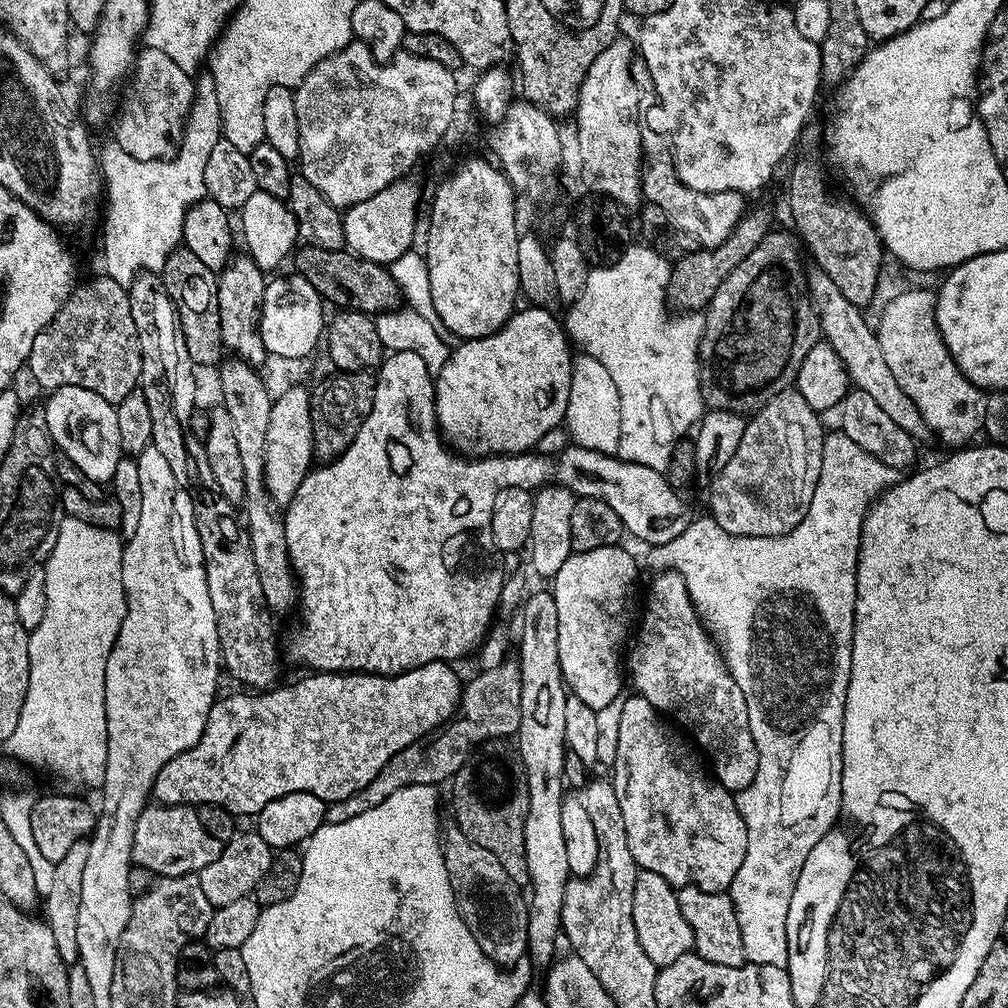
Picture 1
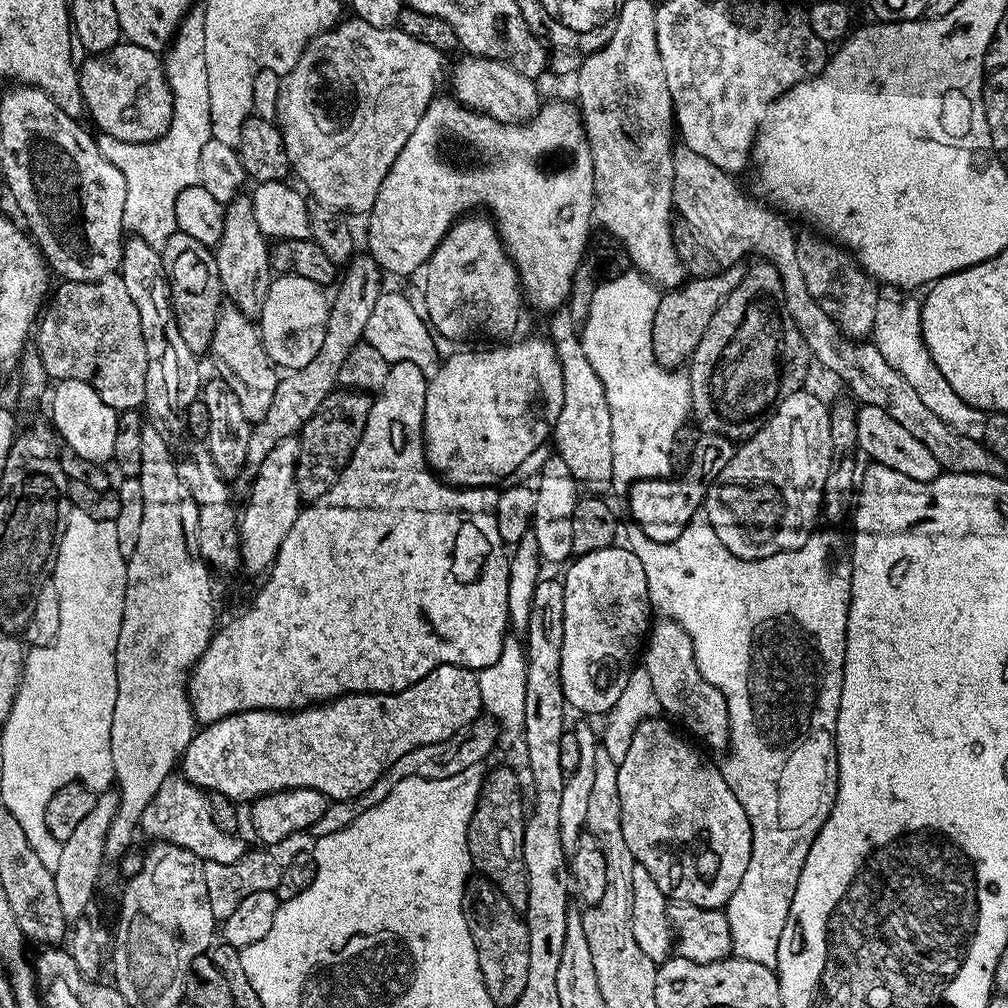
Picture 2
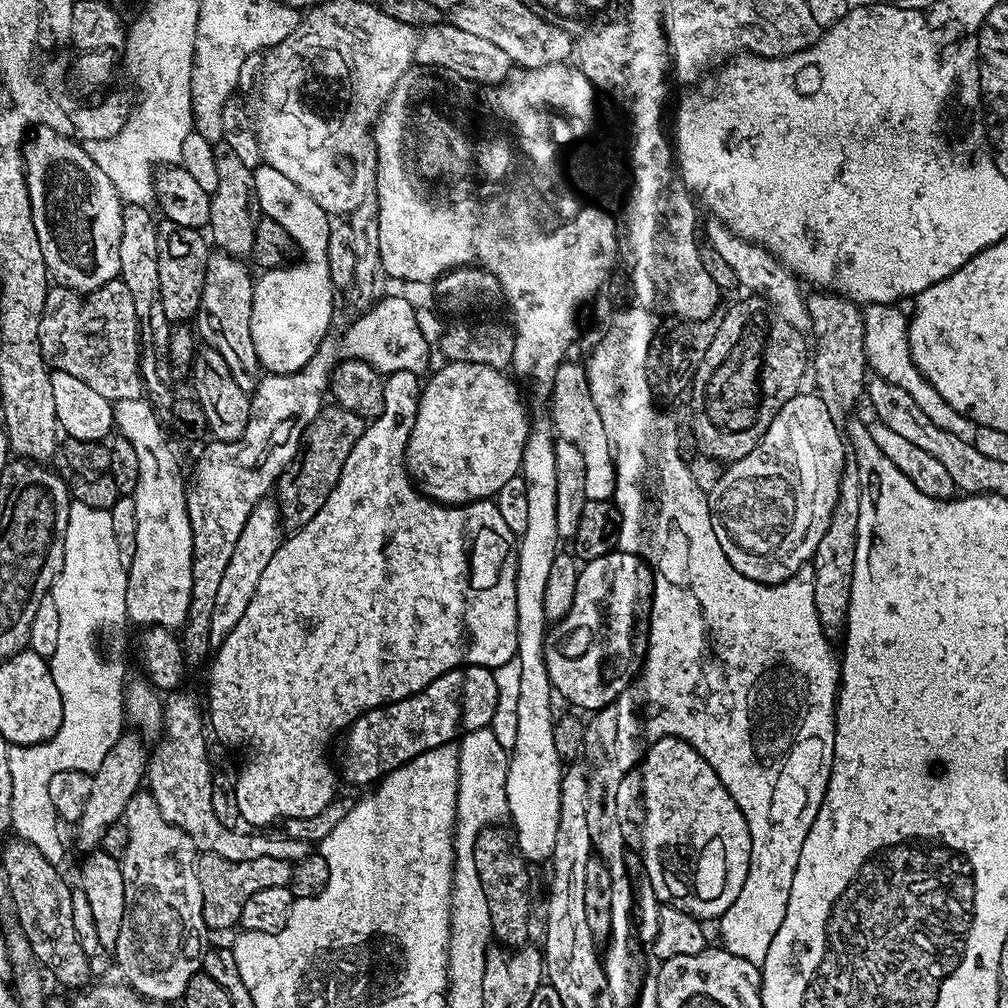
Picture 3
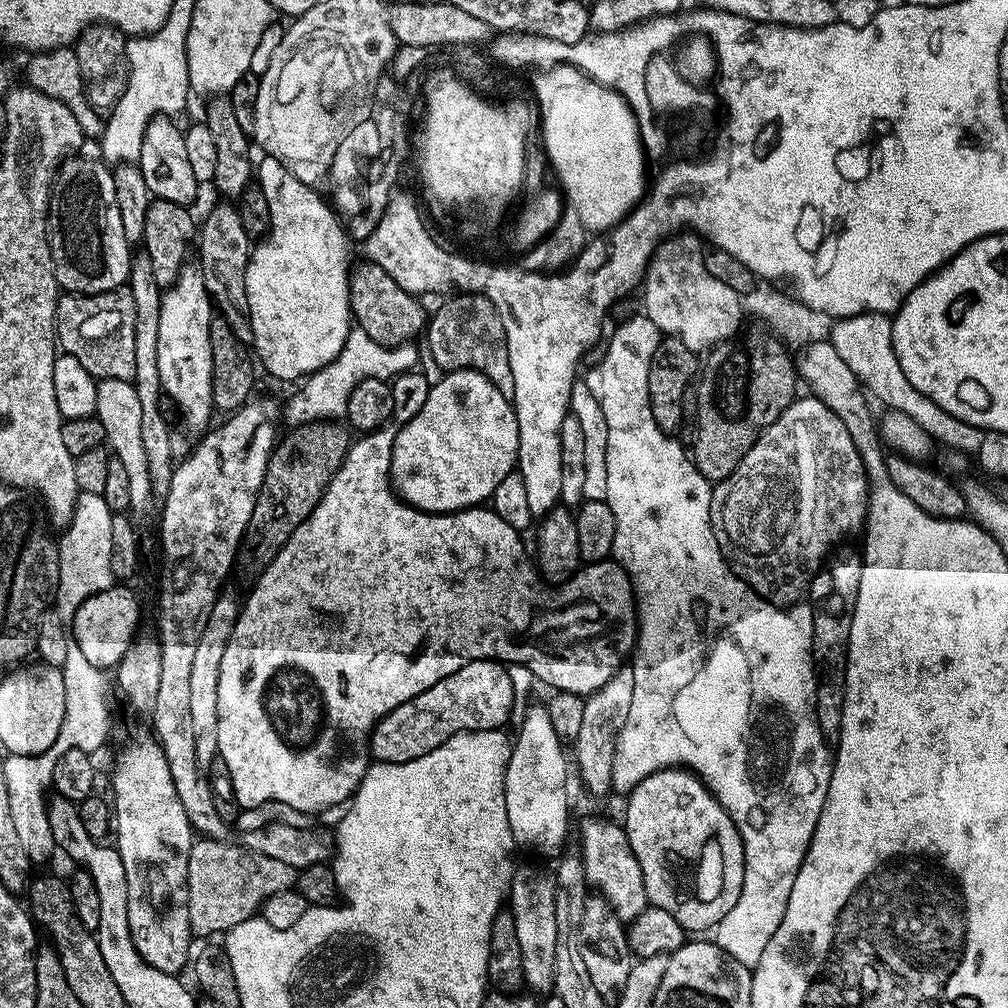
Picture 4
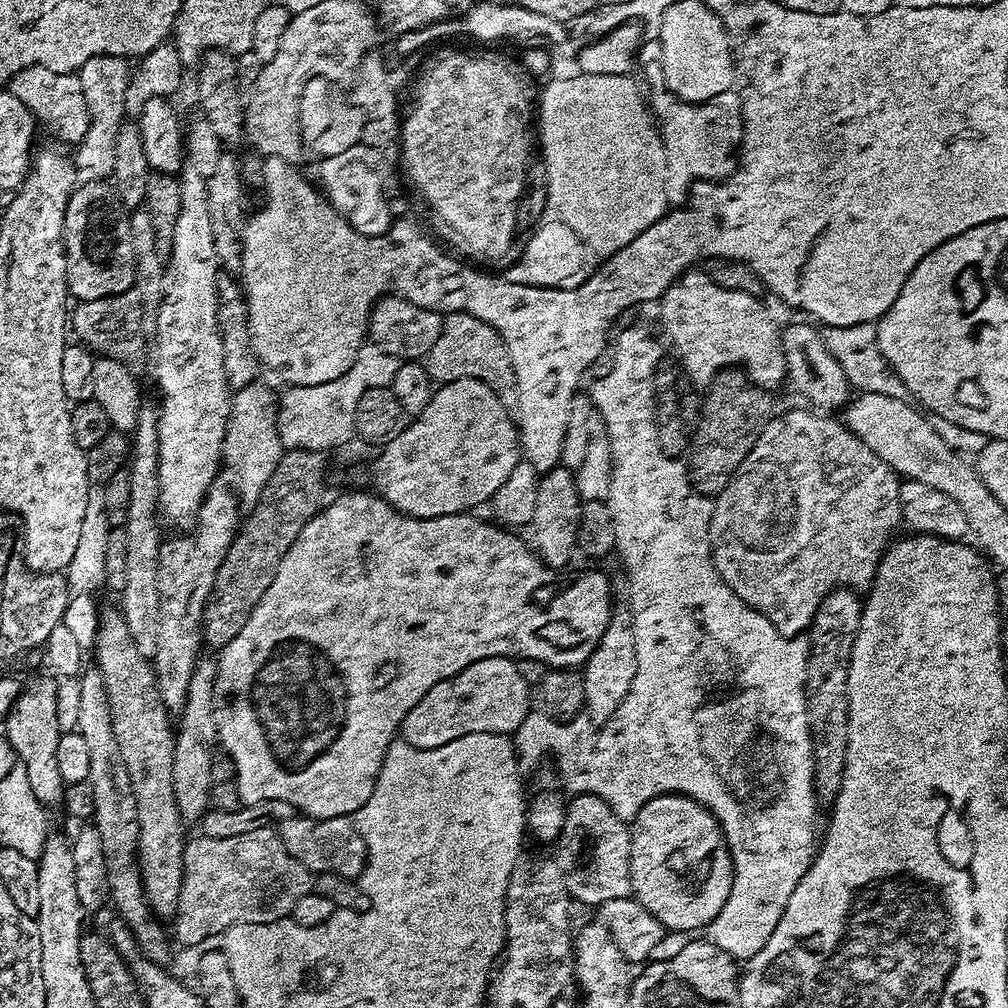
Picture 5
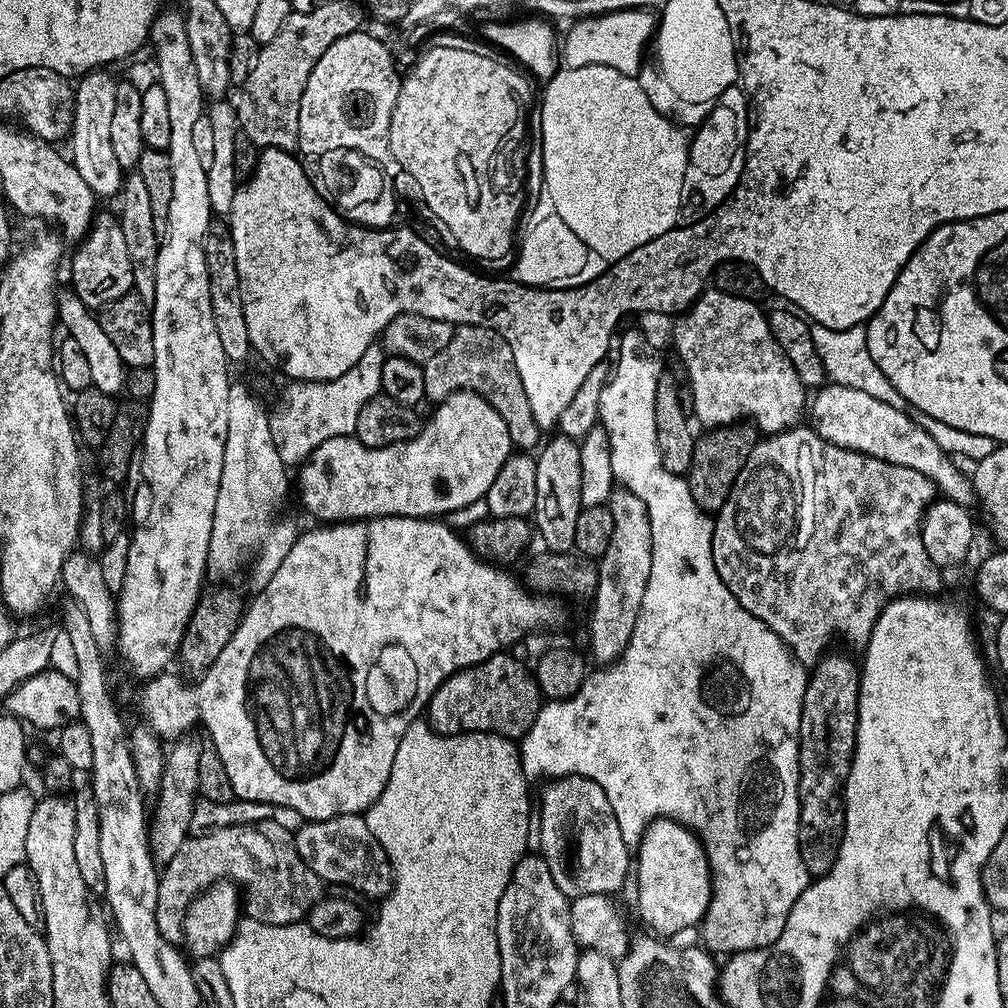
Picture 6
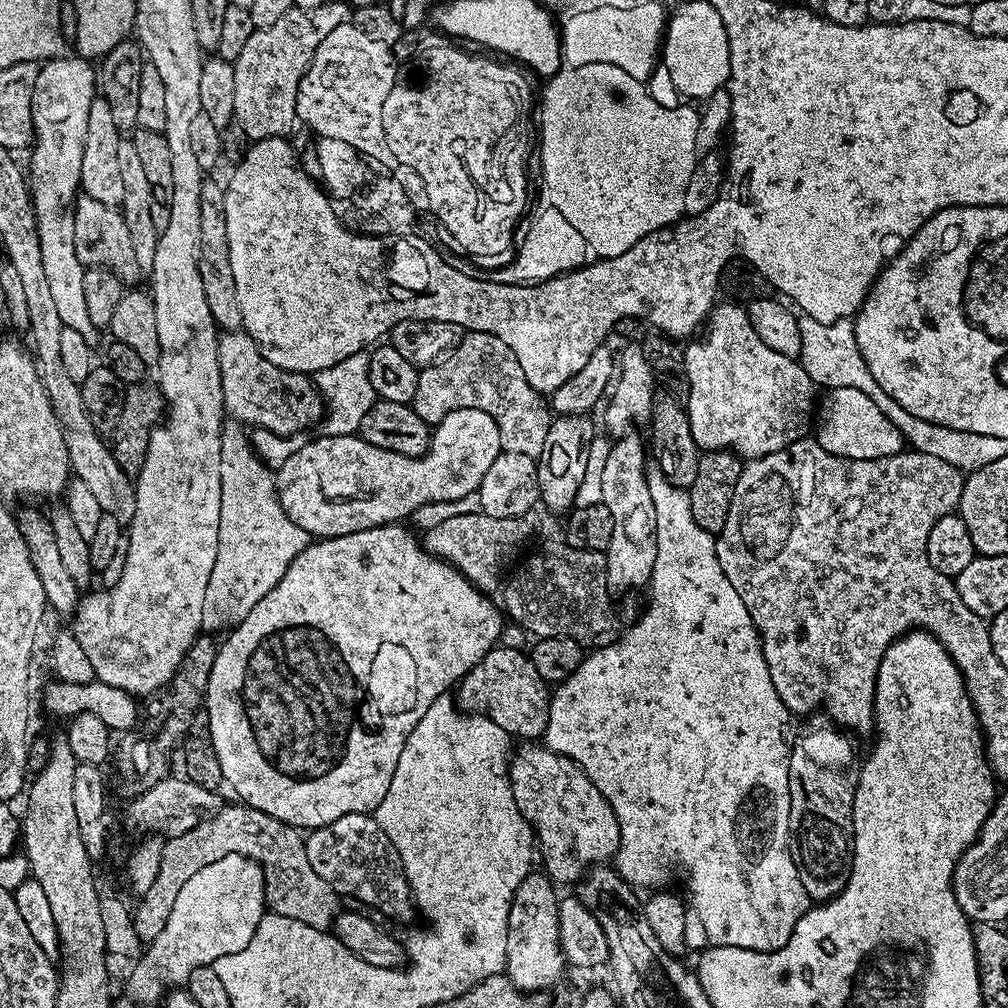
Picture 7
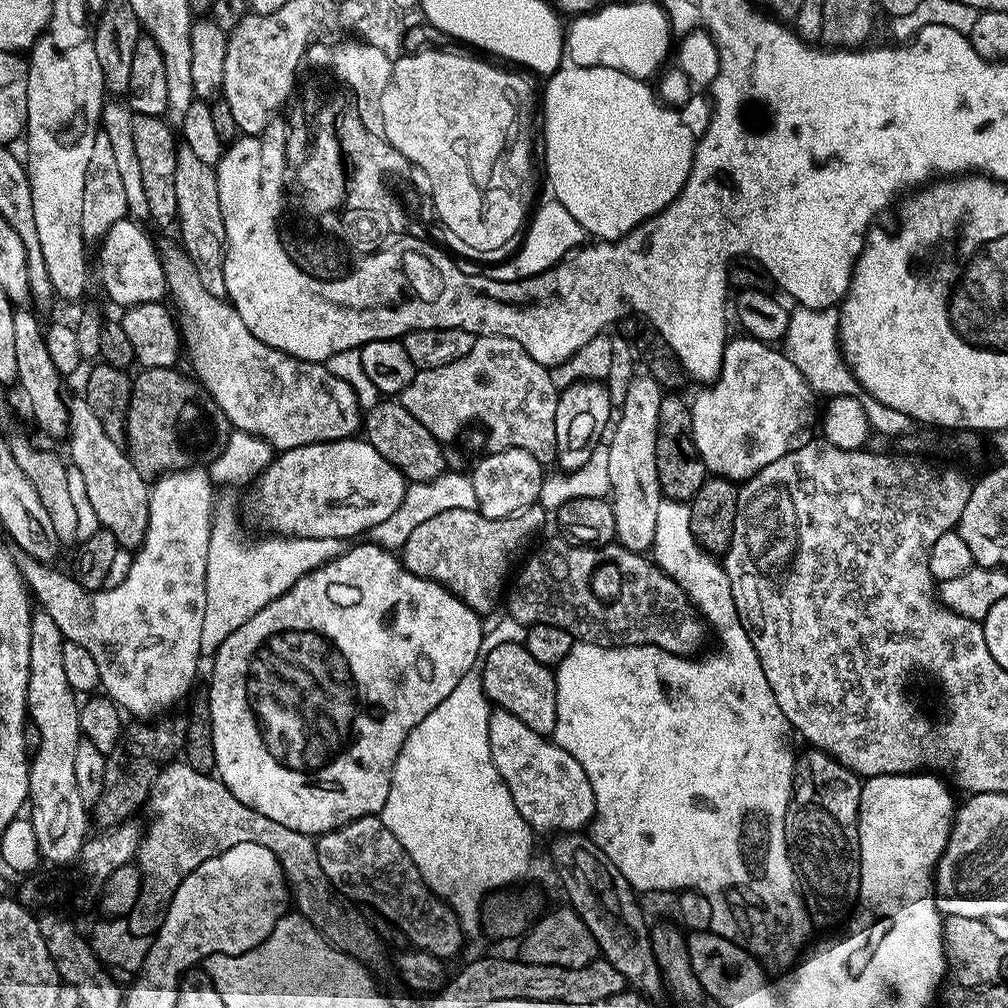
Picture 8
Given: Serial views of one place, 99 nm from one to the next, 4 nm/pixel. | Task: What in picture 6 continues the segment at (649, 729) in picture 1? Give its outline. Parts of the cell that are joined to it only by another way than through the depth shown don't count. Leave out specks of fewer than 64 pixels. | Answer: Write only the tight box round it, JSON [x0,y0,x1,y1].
[634,820,712,938]

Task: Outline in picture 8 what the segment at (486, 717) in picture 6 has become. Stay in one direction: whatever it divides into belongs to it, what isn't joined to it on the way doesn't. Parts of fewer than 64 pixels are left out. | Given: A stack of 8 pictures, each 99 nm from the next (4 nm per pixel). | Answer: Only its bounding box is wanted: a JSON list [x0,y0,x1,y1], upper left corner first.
[482,646,556,734]

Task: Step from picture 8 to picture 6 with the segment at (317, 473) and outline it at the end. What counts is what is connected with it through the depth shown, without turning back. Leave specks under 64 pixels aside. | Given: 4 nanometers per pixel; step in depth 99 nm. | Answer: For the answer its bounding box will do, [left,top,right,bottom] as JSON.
[300,392,514,522]

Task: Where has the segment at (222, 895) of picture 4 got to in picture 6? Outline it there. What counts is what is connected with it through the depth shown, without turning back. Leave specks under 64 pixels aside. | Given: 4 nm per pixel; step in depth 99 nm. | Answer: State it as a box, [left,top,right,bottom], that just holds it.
[156,822,325,945]

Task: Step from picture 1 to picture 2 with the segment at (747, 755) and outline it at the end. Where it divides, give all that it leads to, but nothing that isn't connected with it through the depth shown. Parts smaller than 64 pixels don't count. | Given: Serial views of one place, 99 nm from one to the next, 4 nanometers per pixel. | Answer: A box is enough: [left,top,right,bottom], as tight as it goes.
[642,618,730,749]

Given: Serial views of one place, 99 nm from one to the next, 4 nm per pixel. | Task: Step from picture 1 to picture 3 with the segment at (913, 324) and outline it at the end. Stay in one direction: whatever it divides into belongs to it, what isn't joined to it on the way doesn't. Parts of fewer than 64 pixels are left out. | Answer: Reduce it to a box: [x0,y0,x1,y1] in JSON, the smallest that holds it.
[863,304,977,440]

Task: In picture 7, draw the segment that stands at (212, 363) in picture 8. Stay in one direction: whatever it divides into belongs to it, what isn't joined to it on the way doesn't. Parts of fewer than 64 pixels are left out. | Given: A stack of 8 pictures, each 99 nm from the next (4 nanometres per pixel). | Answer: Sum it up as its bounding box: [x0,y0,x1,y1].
[218,332,326,437]

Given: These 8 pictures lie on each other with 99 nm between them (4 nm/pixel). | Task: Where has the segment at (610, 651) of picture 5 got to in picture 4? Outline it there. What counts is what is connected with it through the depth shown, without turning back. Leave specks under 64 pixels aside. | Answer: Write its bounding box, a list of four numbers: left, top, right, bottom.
[574,666,634,796]

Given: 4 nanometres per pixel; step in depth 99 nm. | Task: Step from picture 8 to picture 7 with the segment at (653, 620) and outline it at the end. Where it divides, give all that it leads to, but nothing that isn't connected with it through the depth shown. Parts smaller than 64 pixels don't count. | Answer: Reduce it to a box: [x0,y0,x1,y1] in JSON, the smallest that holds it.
[502,542,622,650]

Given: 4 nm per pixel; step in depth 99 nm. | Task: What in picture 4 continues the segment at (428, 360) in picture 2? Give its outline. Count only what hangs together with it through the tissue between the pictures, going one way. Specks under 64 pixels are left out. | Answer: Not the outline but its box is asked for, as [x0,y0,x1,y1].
[286,327,421,425]

